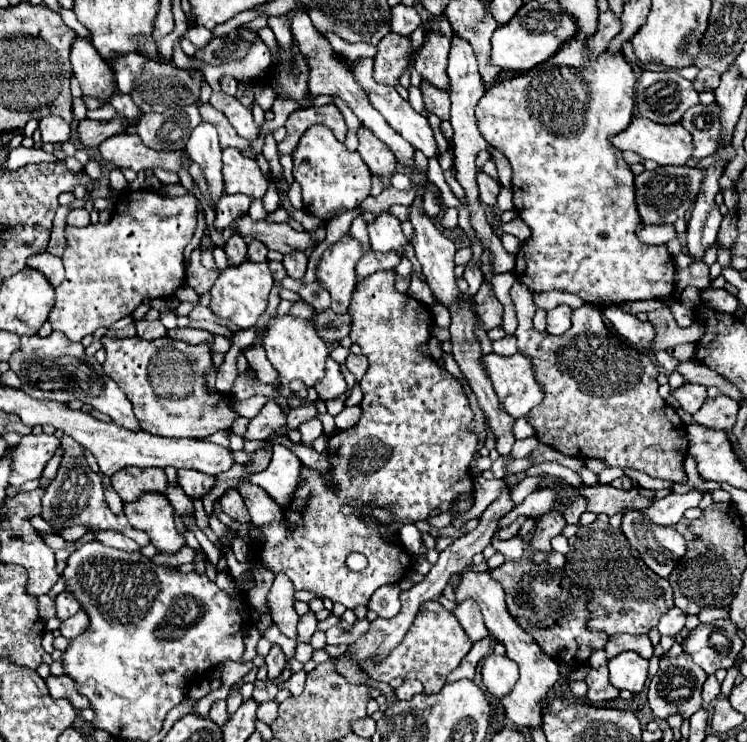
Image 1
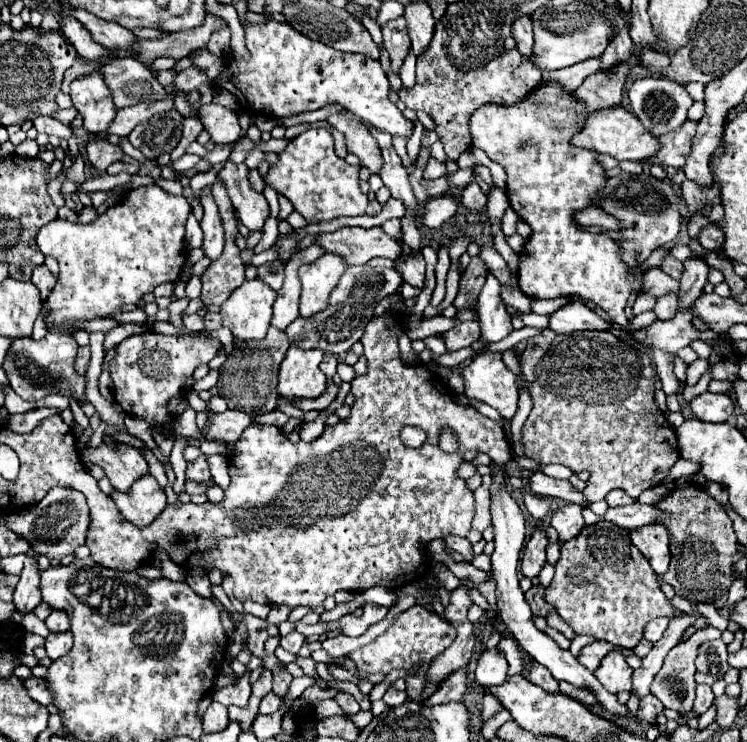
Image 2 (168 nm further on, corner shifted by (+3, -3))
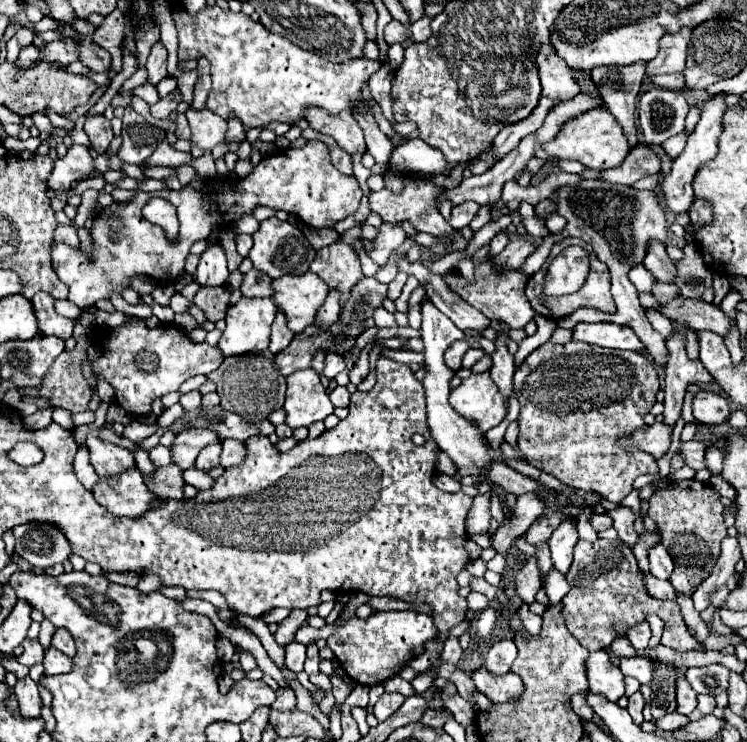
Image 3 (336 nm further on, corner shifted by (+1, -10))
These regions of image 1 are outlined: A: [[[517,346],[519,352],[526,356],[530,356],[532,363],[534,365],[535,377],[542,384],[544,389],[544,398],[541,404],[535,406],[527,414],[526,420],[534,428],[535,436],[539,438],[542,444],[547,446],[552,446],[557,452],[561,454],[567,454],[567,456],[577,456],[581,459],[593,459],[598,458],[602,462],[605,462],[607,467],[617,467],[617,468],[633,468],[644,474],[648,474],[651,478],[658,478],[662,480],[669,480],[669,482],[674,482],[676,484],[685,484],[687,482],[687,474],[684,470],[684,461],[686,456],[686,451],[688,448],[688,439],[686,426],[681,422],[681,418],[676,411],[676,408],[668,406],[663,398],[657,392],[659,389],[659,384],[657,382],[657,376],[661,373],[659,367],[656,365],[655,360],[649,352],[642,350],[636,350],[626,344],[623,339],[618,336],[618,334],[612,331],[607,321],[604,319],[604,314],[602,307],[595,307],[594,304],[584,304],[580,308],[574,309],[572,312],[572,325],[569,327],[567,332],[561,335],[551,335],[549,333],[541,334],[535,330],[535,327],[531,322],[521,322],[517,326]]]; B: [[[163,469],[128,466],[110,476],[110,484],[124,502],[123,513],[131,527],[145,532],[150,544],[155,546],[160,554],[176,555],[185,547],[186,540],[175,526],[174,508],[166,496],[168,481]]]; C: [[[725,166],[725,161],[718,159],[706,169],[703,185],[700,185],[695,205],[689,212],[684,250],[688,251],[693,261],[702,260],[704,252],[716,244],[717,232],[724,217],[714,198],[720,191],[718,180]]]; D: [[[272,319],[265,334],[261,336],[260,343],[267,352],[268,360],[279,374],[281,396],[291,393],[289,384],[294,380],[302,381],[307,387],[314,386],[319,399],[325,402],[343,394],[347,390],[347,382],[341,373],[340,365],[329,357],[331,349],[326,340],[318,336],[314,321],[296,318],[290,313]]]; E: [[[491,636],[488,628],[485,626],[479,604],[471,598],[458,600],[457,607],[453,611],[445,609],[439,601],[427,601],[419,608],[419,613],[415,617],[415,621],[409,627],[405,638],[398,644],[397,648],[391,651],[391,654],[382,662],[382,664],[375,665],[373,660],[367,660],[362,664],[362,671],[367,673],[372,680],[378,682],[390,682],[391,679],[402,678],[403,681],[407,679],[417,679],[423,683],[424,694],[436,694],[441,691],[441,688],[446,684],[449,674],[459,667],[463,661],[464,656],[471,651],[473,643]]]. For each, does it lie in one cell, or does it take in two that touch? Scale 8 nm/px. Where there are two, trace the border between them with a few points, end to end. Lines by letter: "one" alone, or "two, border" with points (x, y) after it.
A: one
B: two, border (165, 494), (156, 491), (146, 491), (133, 501), (124, 503)
C: one
D: two, border (328, 356), (325, 361), (322, 378), (313, 385)
E: two, border (453, 611), (452, 613), (459, 625), (472, 643)

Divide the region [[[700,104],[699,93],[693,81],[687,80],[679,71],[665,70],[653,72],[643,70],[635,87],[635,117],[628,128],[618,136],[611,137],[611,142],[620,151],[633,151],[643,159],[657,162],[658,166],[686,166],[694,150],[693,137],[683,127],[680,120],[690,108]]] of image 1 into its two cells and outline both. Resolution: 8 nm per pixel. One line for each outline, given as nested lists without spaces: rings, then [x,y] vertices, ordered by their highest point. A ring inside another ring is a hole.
[[[670,69],[661,72],[643,70],[640,78],[636,81],[635,114],[653,120],[657,124],[680,123],[683,114],[697,104],[700,104],[699,93],[695,90],[693,81],[681,76],[679,71]]]
[[[638,114],[632,118],[628,128],[620,132],[618,136],[611,137],[611,142],[620,151],[632,150],[641,155],[643,159],[650,159],[663,167],[686,166],[694,150],[693,137],[681,123],[657,124]]]

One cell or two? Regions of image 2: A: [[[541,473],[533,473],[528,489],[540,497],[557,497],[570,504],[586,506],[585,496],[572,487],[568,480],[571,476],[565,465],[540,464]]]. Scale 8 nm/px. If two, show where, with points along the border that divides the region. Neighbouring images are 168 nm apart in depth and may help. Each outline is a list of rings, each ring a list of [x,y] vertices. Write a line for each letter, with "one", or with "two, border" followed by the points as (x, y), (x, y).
A: two, border (541, 472), (554, 477), (567, 480)

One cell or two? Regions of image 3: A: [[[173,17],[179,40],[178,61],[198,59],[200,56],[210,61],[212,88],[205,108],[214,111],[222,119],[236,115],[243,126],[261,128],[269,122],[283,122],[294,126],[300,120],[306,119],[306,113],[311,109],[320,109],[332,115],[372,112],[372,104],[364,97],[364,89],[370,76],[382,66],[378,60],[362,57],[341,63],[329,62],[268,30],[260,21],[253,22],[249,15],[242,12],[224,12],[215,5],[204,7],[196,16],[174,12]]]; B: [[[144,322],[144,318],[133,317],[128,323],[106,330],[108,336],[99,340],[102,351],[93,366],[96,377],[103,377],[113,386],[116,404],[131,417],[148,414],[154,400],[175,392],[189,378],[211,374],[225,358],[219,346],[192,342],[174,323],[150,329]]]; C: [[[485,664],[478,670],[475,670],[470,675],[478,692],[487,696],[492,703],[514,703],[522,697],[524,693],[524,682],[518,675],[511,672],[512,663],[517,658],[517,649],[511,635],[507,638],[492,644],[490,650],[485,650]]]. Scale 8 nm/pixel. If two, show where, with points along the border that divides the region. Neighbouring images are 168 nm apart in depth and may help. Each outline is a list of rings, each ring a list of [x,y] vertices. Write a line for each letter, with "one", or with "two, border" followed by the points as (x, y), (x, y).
A: one
B: one
C: two, border (484, 666), (495, 676), (500, 676), (510, 671)

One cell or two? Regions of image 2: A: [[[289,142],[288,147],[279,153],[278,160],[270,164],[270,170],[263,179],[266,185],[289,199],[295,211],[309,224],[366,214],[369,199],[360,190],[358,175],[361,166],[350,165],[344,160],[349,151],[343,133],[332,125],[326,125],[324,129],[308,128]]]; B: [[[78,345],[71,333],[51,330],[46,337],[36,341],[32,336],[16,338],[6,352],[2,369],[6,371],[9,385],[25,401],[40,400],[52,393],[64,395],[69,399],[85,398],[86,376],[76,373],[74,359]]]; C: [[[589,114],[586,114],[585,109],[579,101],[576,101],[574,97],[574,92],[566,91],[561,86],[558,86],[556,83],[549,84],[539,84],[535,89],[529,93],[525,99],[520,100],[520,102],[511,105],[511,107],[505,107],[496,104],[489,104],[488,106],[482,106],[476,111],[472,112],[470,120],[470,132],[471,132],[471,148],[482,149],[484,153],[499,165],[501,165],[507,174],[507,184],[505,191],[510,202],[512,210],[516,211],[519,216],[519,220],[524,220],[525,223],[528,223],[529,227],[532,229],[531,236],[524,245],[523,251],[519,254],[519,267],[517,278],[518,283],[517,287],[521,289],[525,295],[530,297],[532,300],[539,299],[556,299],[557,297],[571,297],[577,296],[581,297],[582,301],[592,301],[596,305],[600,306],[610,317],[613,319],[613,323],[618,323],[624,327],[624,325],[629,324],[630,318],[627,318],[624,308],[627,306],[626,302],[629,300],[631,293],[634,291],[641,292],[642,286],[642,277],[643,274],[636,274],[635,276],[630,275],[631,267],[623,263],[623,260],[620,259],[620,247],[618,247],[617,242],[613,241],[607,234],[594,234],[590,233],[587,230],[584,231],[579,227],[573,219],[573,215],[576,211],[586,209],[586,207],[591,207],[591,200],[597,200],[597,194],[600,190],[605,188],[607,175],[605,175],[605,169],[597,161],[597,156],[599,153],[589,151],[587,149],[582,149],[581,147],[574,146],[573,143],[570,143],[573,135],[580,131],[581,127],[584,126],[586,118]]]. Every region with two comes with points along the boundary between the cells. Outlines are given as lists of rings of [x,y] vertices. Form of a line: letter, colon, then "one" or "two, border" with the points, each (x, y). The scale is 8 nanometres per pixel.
A: two, border (324, 128), (333, 138), (334, 152), (343, 159)
B: one
C: one

